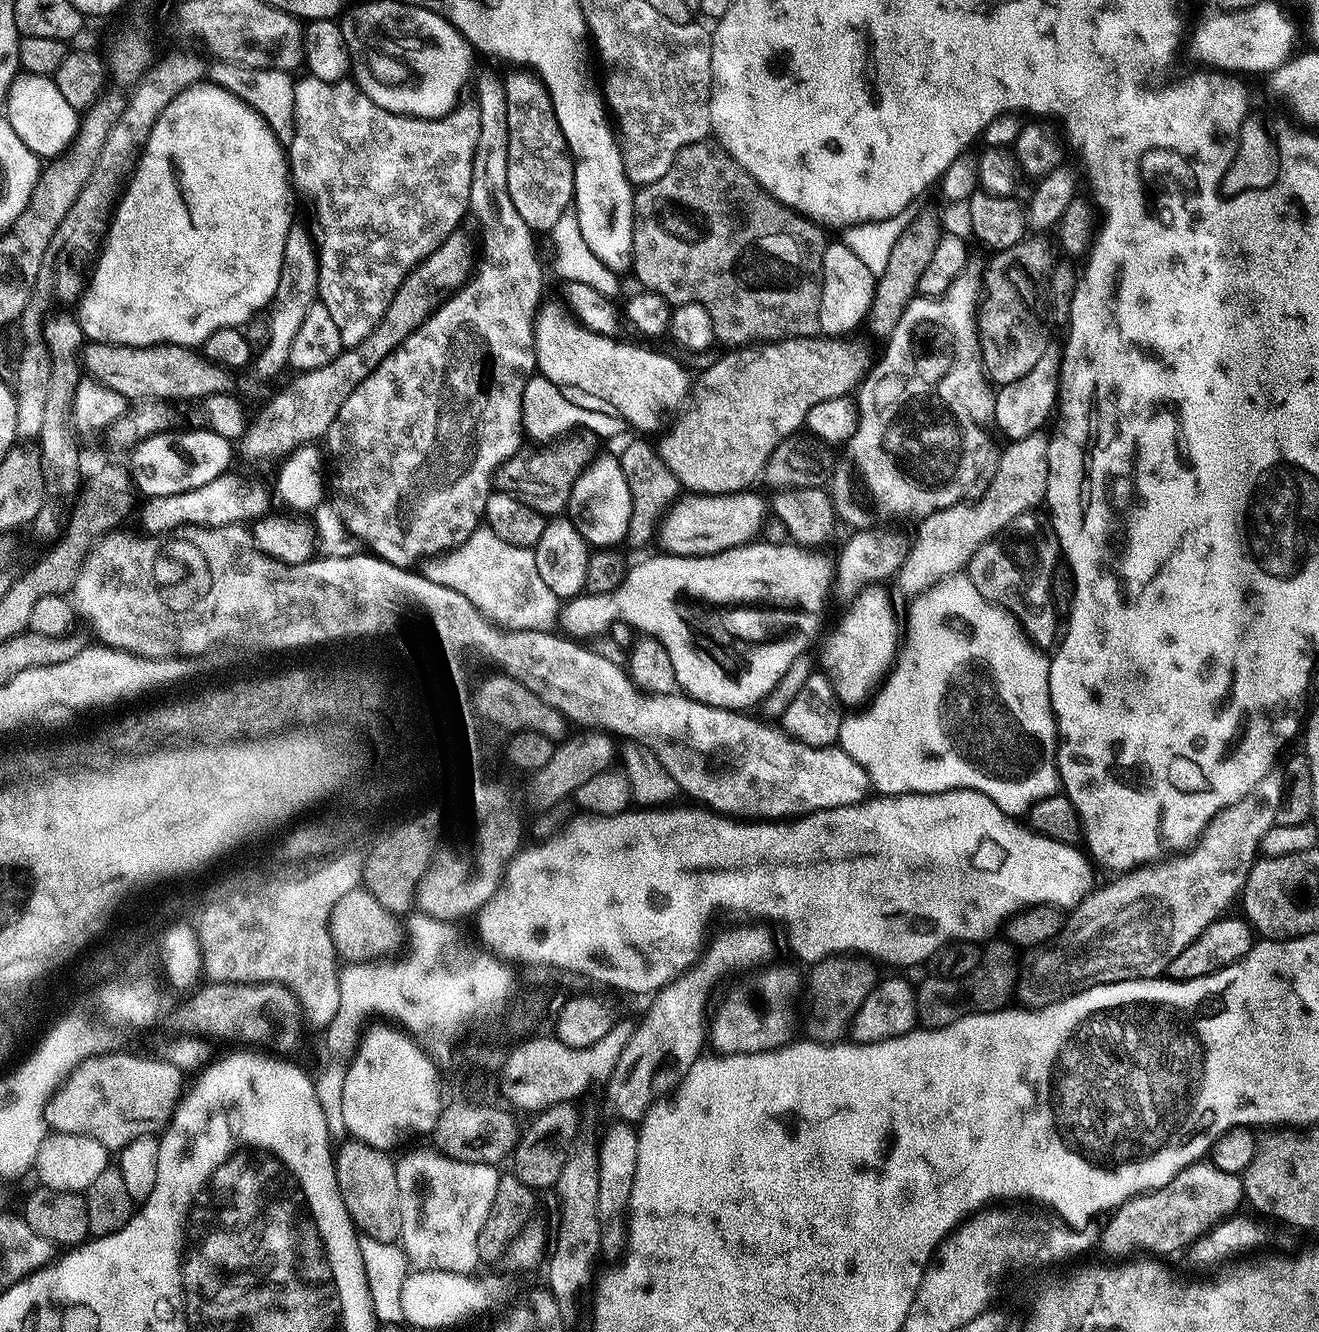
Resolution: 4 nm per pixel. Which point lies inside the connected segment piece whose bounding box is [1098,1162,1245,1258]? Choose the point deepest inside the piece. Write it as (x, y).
(1169, 1219)

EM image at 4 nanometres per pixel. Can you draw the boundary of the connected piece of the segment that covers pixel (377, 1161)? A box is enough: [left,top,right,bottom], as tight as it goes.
[334,1138,402,1243]

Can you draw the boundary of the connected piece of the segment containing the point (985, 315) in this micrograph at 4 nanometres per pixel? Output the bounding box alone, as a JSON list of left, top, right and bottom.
[976,238,1057,385]

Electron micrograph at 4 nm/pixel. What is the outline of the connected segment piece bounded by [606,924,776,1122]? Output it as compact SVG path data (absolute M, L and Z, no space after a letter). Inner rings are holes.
M748 924L745 928L728 928L711 940L712 937L707 941L707 951L691 967L651 997L652 1005L648 1013L641 1018L640 1024L638 1020L633 1027L630 1042L626 1042L624 1053L606 1081L608 1100L623 1121L643 1120L644 1113L658 1099L656 1088L671 1089L674 1082L680 1081L690 1066L700 1059L710 1036L708 999L719 986L720 979L735 972L751 973L767 965L771 961L768 959L776 952L776 940L771 930L759 928L756 924Z

